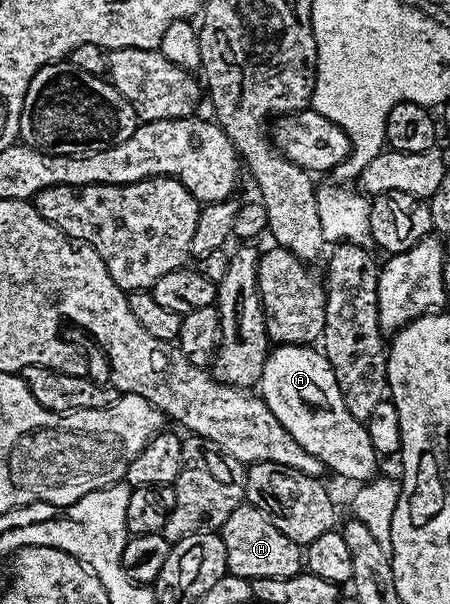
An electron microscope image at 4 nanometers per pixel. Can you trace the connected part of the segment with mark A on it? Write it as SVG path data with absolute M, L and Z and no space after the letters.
M281 345L267 354L267 362L257 386L263 402L277 415L281 427L316 457L324 467L354 483L366 483L376 476L380 458L369 443L367 426L345 407L331 364L318 348Z

